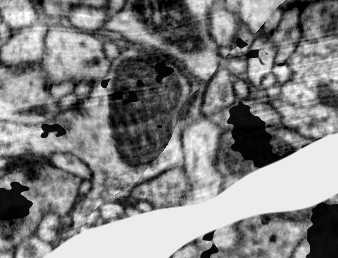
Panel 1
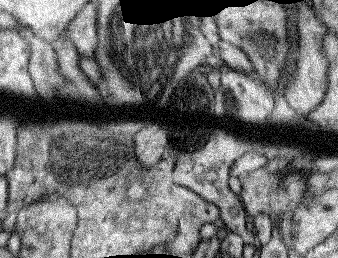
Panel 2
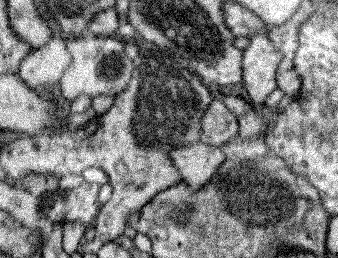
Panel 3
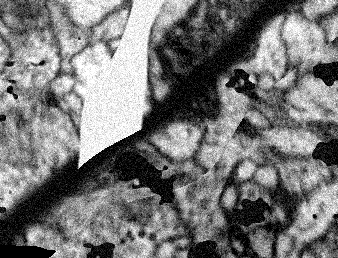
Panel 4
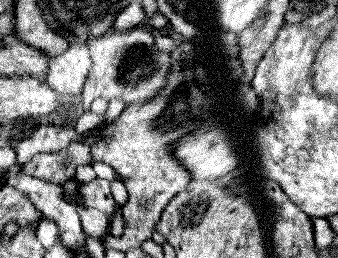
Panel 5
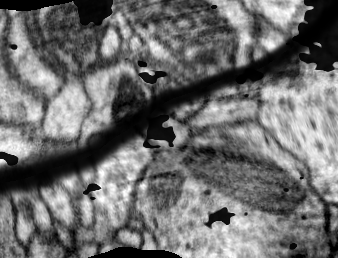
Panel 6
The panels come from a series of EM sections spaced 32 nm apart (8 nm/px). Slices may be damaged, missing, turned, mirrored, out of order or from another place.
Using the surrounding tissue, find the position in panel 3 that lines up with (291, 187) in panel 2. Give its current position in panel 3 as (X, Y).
(48, 203)

